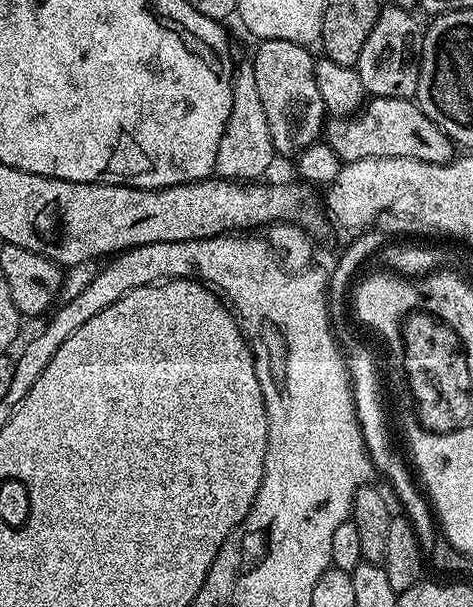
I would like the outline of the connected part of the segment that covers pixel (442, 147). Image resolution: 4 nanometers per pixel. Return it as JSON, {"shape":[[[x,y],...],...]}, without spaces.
{"shape":[[[372,97],[358,114],[345,118],[332,117],[325,126],[325,141],[343,164],[381,156],[405,156],[413,160],[441,164],[450,162],[457,154],[457,147],[450,136],[441,132],[441,128],[437,128],[437,124],[433,124],[433,120],[429,120],[429,116],[425,116],[421,107],[410,98]]]}

